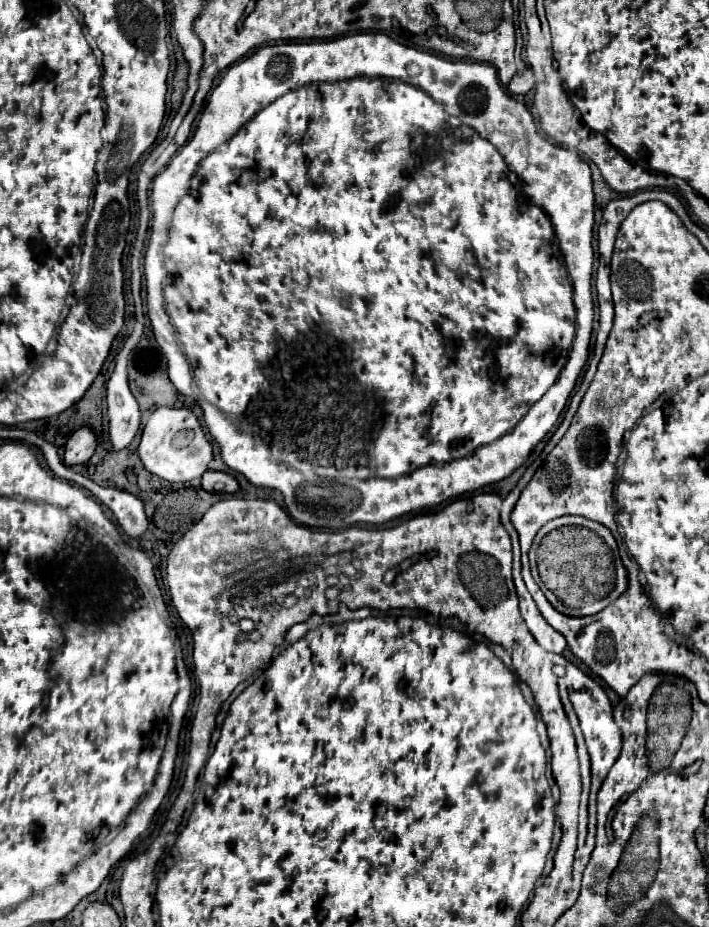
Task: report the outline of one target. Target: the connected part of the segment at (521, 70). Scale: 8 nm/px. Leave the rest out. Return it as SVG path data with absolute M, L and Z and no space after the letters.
M515 54L517 56L517 74L511 78L511 82L509 82L509 90L513 92L513 94L527 94L533 86L535 86L535 76L533 76L533 72L523 64L523 60L521 60L521 56L519 54Z

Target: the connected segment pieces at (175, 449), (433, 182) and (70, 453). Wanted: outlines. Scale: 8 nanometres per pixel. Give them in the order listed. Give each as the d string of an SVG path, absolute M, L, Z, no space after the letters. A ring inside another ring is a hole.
M157 408L143 424L141 442L137 454L151 474L167 482L189 482L201 478L211 460L211 444L205 438L197 416L191 410L177 408ZM181 432L181 436L177 436Z
M351 34L327 42L285 42L255 50L251 56L233 64L223 74L219 86L213 88L205 100L203 112L199 116L191 140L177 150L177 154L169 160L165 170L155 178L151 188L153 220L143 268L145 268L145 290L147 290L147 318L151 320L151 330L163 356L167 358L169 380L177 388L177 392L192 396L203 410L207 430L217 440L223 462L231 470L241 472L251 484L279 490L285 498L287 512L299 524L313 528L383 524L403 514L435 508L447 500L457 498L459 494L507 478L515 468L519 468L527 460L527 456L539 444L539 440L555 426L577 382L577 376L583 364L587 362L589 338L593 330L591 272L595 258L593 256L595 200L591 188L591 170L587 162L581 160L575 152L569 152L565 148L559 148L557 144L547 142L543 136L537 134L533 126L535 122L531 112L525 108L525 104L513 100L503 92L503 88L497 82L497 70L489 64L447 60L425 50L403 46L385 34ZM295 284L299 290L307 288L305 298L299 300L295 296ZM363 392L373 392L380 405L381 419L377 423L365 425L367 412L371 410L373 414L373 404L357 406L359 402L363 402Z
M79 428L75 430L67 444L65 444L65 454L63 454L63 462L67 466L75 466L75 464L83 464L87 462L93 452L95 452L95 434L89 430L89 428Z

